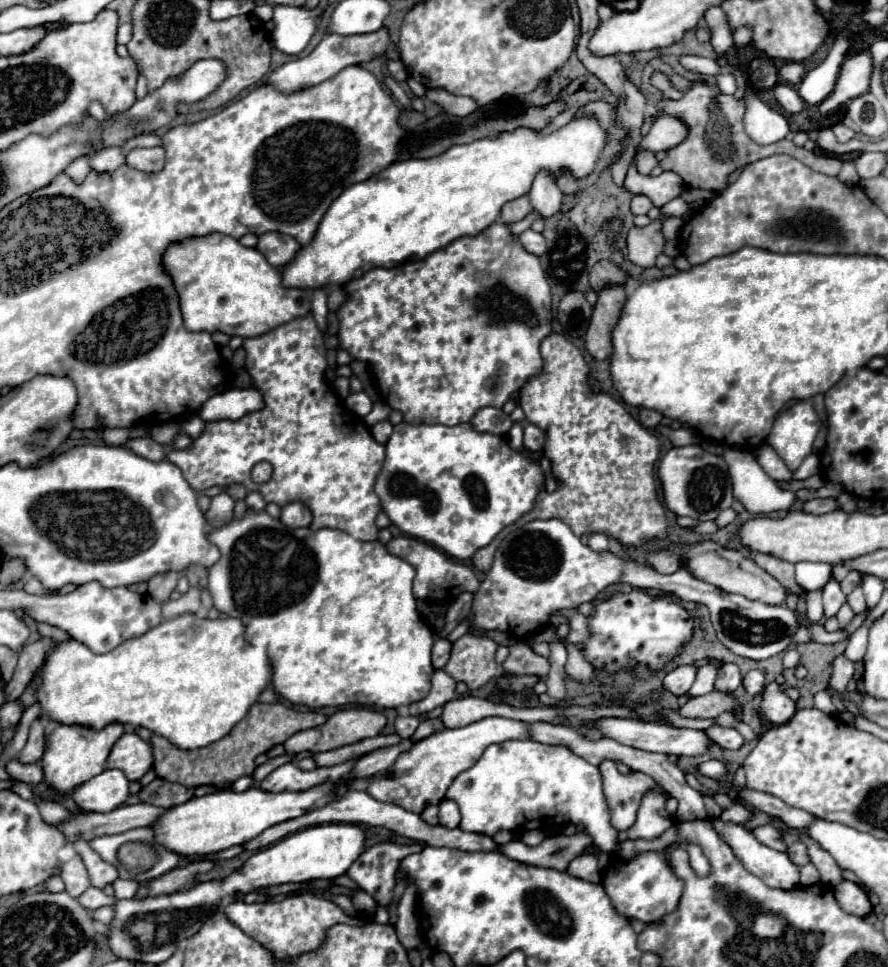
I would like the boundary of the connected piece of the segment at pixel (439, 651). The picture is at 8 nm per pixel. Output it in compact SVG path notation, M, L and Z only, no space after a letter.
M437 638L433 644L433 668L443 668L451 654L451 642L447 638Z

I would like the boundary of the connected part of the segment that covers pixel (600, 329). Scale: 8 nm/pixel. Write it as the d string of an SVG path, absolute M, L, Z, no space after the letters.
M611 286L611 288L603 288L603 292L599 292L599 302L593 310L591 324L589 324L589 330L585 336L587 352L595 360L605 360L613 350L611 332L621 318L625 298L627 298L625 286Z

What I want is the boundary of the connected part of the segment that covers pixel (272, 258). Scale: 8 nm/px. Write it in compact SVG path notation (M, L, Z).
M267 232L263 236L259 236L259 244L257 244L257 250L265 254L265 258L269 260L271 266L275 268L283 268L285 264L289 264L295 254L301 250L301 244L291 238L291 236L285 236L281 232Z

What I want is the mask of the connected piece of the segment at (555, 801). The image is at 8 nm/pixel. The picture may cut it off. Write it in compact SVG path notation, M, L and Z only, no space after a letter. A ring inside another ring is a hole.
M507 740L501 744L491 744L477 764L465 772L461 772L453 784L449 786L447 800L453 800L461 810L461 824L459 828L465 832L477 832L485 836L493 836L499 830L517 830L517 828L543 828L551 824L581 824L585 832L595 840L593 844L599 846L603 852L613 852L617 846L617 830L611 826L611 814L607 806L607 798L603 794L603 780L599 768L589 764L587 760L575 756L569 748L563 746L547 746L535 740ZM523 780L537 782L537 794L525 796L519 790Z

